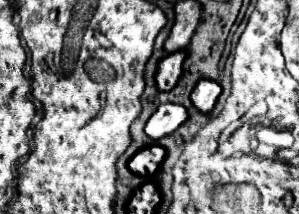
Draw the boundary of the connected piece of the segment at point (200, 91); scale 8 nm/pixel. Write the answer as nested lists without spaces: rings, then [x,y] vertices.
[[[200,78],[200,82],[194,86],[190,98],[192,98],[194,106],[196,106],[200,112],[208,114],[208,112],[214,108],[220,92],[222,92],[222,88],[220,88],[220,84],[218,84],[216,80]]]

